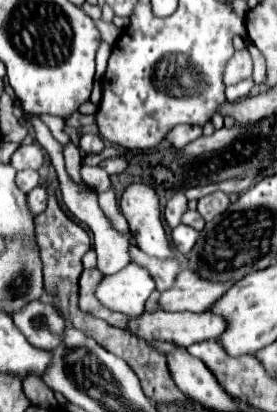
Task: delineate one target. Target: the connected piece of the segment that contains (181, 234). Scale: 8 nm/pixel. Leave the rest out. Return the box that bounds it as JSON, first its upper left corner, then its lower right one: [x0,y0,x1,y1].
[172,224,198,254]

